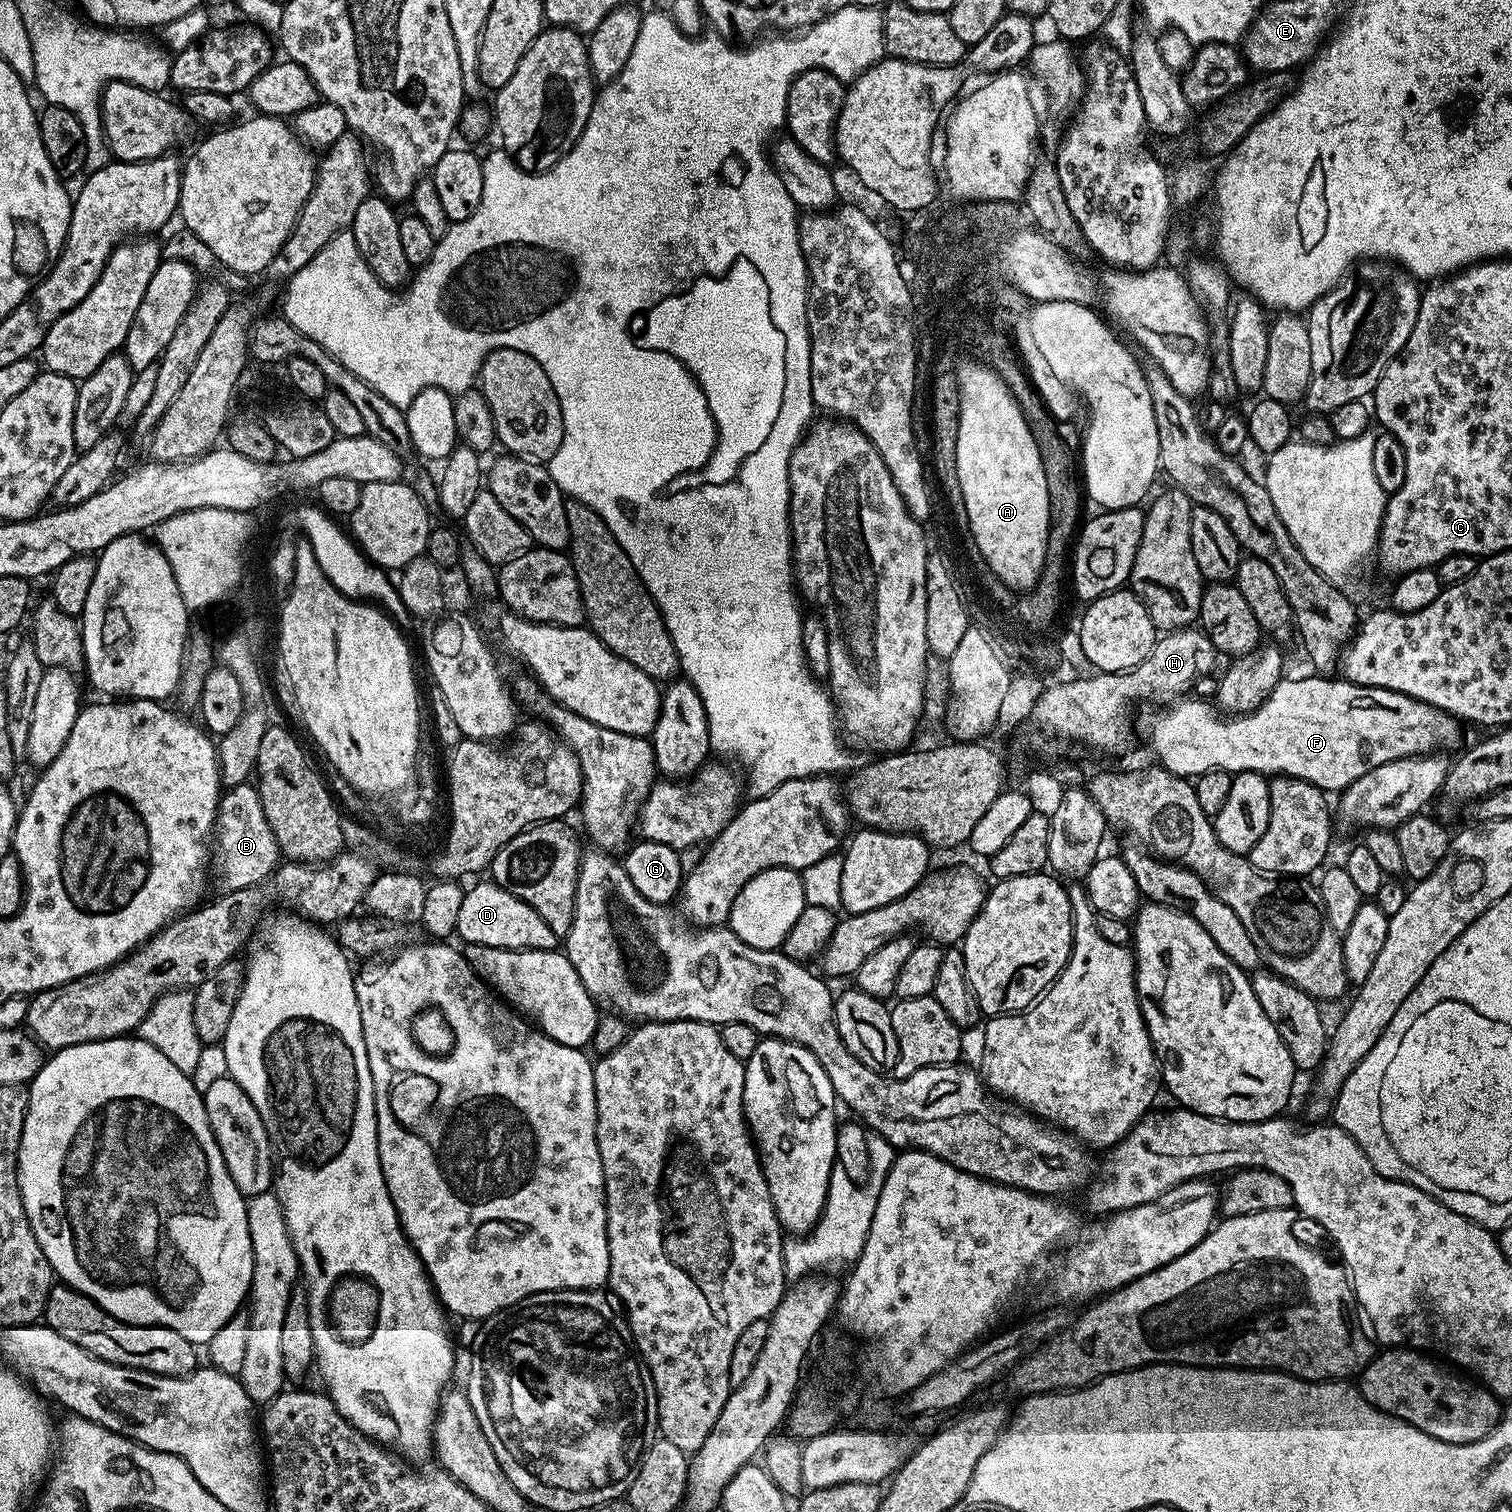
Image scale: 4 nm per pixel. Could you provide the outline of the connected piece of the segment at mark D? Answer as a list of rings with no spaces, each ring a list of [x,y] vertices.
[[[487,882],[476,884],[465,891],[462,898],[462,911],[458,913],[458,926],[455,935],[464,939],[465,945],[481,944],[495,948],[533,948],[534,950],[553,951],[558,938],[550,926],[530,905],[522,902],[514,894],[506,891],[501,884]]]

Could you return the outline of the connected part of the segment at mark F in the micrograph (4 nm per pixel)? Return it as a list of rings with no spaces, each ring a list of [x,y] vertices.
[[[1311,674],[1312,676],[1300,676],[1297,680],[1288,680],[1289,678],[1281,678],[1274,690],[1262,702],[1262,706],[1258,706],[1252,712],[1243,714],[1221,714],[1207,699],[1199,698],[1181,698],[1175,702],[1169,703],[1165,712],[1160,712],[1156,716],[1156,721],[1152,724],[1152,733],[1149,734],[1148,740],[1152,743],[1152,748],[1156,751],[1159,767],[1165,768],[1167,772],[1173,772],[1176,776],[1185,778],[1195,778],[1206,774],[1210,770],[1222,770],[1223,772],[1260,772],[1263,776],[1293,776],[1299,780],[1310,782],[1319,788],[1325,794],[1339,794],[1344,789],[1349,788],[1351,784],[1358,778],[1362,778],[1362,774],[1366,774],[1370,770],[1374,770],[1378,766],[1382,766],[1391,760],[1406,760],[1415,758],[1425,754],[1435,753],[1437,750],[1448,750],[1444,748],[1452,748],[1460,740],[1461,721],[1450,715],[1448,712],[1438,710],[1434,706],[1430,706],[1421,700],[1410,698],[1401,692],[1394,690],[1386,690],[1385,688],[1371,688],[1370,686],[1358,686],[1350,683],[1349,680],[1343,678],[1329,678],[1324,674]]]

